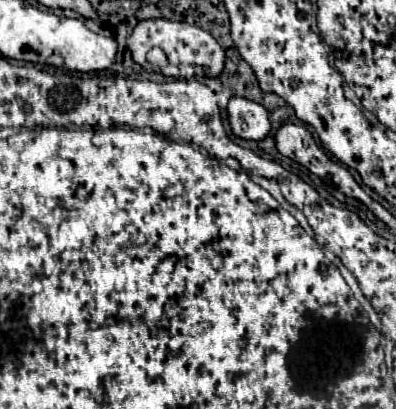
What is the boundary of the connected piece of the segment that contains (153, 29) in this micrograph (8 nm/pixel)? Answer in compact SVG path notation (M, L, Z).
M166 18L138 22L132 36L128 38L128 48L132 52L132 58L146 70L160 70L146 60L148 50L154 46L160 46L168 56L168 66L164 68L164 76L172 76L172 78L208 76L208 78L214 78L224 70L224 56L226 54L224 54L222 46L212 38L210 32L206 32L198 26L192 26L188 22L174 22L174 20L166 20Z

